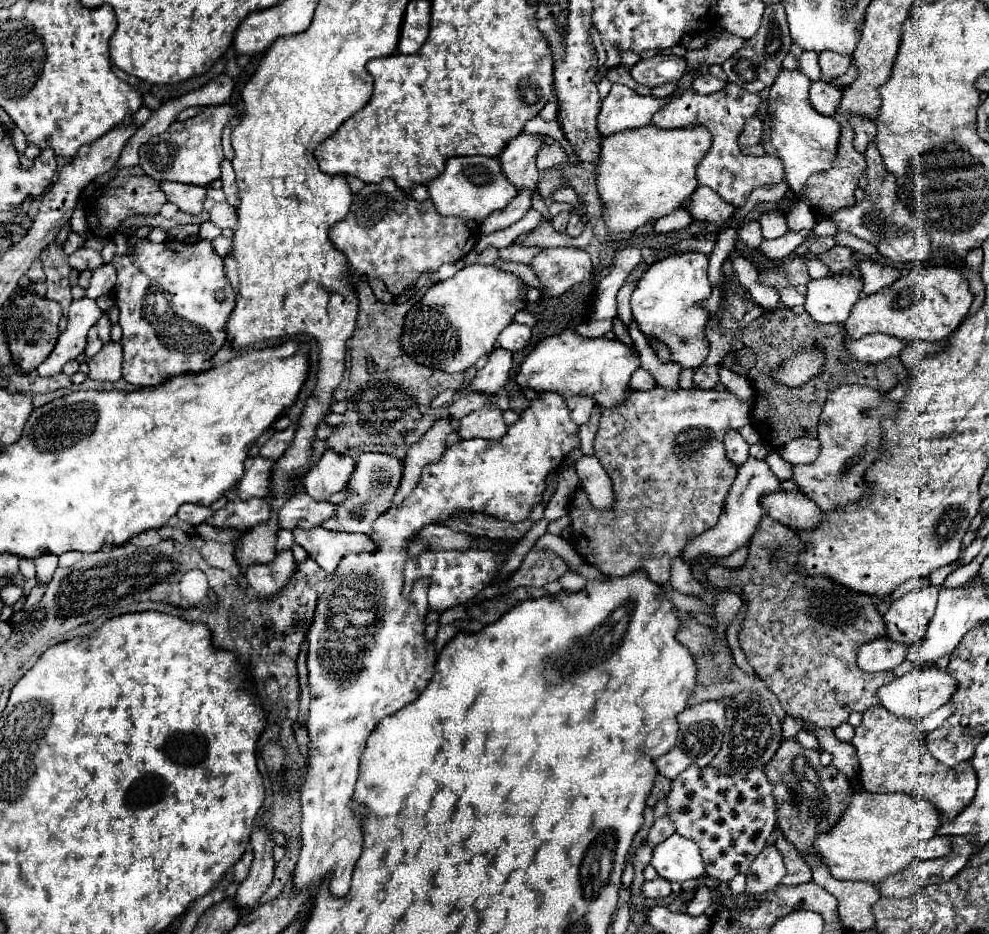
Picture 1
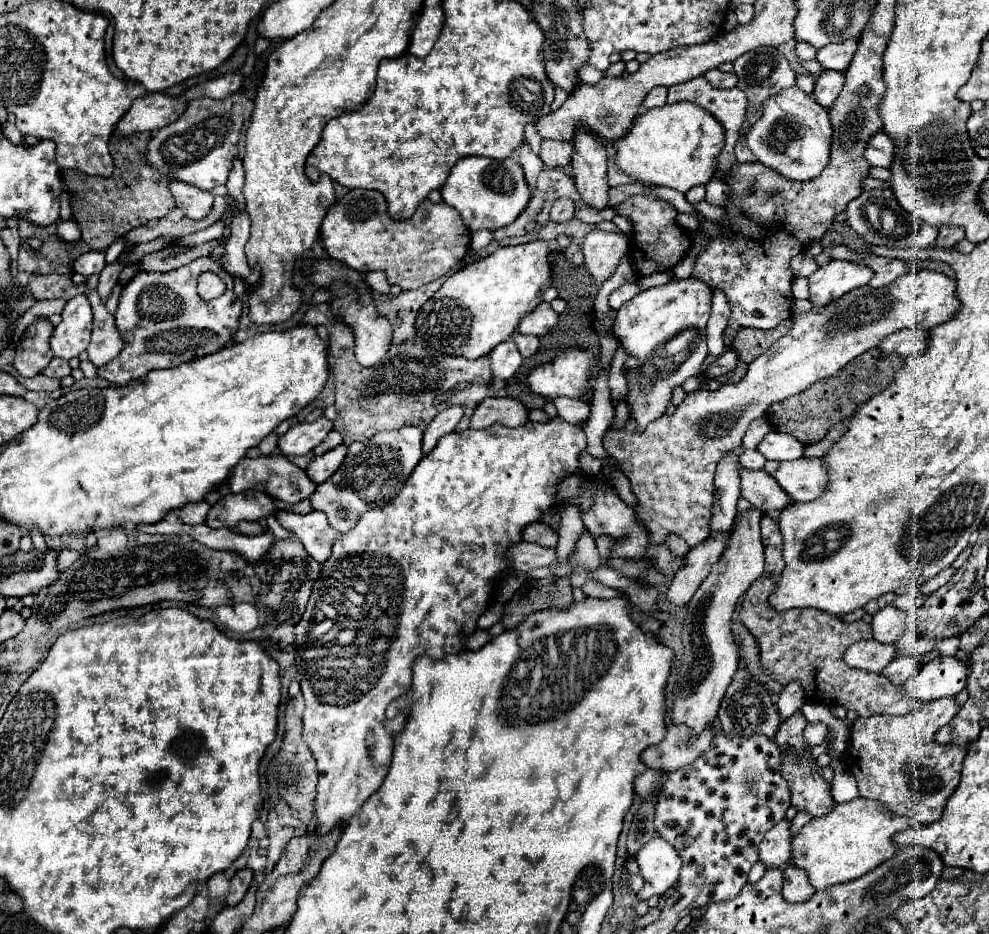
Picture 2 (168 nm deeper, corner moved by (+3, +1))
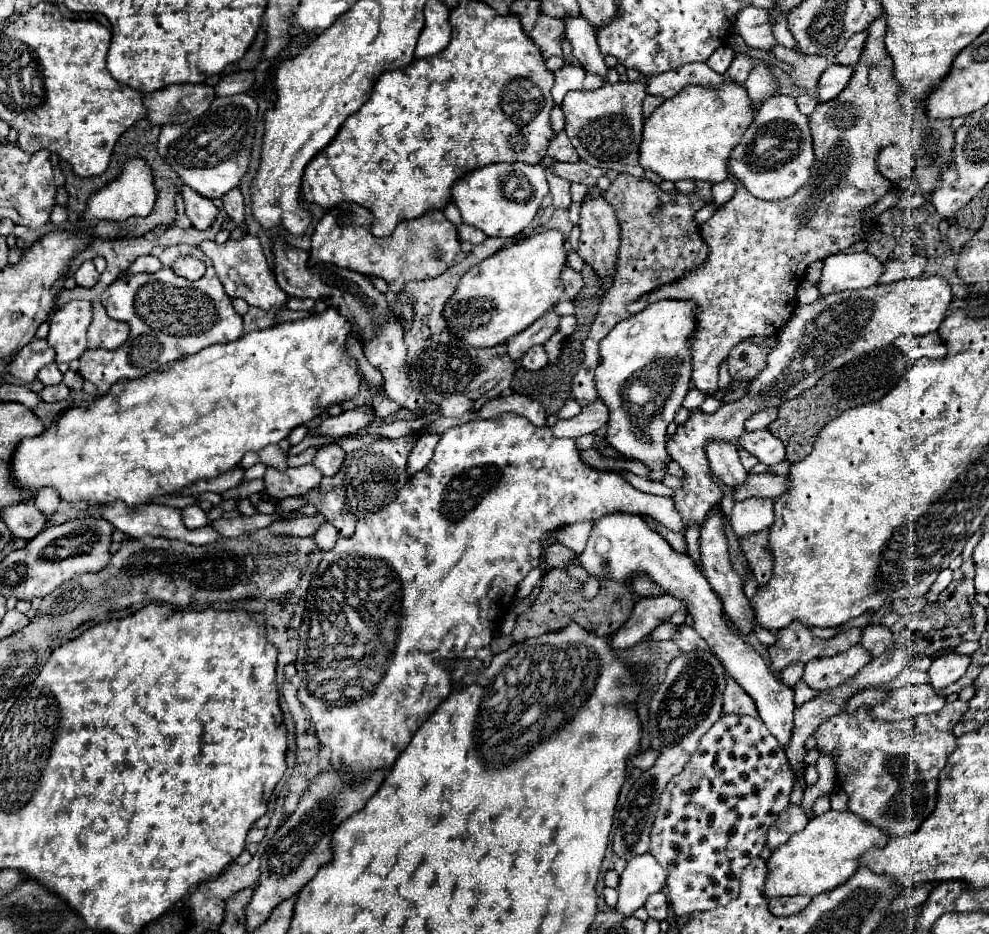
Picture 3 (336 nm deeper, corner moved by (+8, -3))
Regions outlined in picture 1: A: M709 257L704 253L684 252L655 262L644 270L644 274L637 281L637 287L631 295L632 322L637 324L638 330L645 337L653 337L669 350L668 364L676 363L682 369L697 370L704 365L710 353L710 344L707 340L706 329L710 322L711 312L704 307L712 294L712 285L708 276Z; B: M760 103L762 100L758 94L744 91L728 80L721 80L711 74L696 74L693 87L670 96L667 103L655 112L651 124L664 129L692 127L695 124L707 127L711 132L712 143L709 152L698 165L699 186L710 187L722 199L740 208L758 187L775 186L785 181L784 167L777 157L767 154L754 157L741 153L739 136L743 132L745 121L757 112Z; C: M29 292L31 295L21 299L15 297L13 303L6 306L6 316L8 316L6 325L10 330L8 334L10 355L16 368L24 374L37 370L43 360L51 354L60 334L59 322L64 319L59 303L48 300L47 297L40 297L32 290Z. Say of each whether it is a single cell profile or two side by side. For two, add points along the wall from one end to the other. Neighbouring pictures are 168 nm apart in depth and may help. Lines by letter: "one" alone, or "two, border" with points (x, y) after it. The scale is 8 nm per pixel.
A: one
B: two, border (728, 82), (721, 90), (710, 93), (696, 92), (693, 87)
C: one

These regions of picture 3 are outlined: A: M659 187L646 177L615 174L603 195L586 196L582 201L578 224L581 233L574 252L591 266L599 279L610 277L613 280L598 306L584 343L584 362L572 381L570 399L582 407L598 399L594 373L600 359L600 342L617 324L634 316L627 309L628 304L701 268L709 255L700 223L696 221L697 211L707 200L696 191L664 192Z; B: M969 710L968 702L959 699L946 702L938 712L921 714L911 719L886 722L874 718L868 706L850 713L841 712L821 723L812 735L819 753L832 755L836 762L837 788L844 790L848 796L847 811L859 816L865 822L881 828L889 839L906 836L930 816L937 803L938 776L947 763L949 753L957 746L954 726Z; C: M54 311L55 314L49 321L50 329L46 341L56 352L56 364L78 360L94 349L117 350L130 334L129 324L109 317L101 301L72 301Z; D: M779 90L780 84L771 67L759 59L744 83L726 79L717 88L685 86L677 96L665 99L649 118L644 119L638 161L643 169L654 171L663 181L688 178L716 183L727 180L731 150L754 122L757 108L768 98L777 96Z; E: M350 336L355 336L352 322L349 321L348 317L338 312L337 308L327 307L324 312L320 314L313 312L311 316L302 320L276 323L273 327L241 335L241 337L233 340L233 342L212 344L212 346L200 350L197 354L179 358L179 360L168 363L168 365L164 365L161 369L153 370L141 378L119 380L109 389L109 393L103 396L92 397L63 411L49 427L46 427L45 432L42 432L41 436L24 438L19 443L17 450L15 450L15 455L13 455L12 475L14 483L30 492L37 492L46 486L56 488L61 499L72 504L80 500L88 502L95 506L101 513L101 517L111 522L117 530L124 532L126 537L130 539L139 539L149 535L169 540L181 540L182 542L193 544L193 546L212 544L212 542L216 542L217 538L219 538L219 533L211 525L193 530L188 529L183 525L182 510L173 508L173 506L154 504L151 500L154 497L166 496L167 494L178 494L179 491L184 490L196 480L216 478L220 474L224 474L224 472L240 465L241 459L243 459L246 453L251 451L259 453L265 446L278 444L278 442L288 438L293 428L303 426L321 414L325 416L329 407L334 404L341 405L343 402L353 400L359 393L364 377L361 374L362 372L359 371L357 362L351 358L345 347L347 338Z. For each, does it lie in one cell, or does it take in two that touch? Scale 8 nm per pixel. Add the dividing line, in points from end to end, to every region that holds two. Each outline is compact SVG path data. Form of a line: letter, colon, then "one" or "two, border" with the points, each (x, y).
A: two, border (602, 195), (614, 210), (619, 227), (617, 269), (613, 279)
B: one
C: two, border (92, 303), (91, 318), (85, 333), (89, 350)
D: two, border (744, 83), (745, 91), (756, 108)
E: two, border (150, 501), (132, 506), (127, 505), (121, 500), (115, 500), (107, 504), (93, 504)

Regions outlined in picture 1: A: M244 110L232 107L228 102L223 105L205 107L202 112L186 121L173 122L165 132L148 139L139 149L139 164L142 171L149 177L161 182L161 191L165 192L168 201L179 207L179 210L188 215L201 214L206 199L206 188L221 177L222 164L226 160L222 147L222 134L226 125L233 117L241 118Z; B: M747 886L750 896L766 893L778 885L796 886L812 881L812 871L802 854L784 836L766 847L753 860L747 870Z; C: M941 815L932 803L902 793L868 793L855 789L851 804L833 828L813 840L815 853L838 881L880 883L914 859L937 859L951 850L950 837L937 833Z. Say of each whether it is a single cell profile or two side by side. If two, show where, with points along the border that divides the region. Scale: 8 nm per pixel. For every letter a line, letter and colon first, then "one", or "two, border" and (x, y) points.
A: two, border (161, 182), (172, 180), (188, 184), (199, 184), (206, 187)
B: two, border (774, 843), (774, 846), (782, 856), (786, 869), (780, 884)
C: one

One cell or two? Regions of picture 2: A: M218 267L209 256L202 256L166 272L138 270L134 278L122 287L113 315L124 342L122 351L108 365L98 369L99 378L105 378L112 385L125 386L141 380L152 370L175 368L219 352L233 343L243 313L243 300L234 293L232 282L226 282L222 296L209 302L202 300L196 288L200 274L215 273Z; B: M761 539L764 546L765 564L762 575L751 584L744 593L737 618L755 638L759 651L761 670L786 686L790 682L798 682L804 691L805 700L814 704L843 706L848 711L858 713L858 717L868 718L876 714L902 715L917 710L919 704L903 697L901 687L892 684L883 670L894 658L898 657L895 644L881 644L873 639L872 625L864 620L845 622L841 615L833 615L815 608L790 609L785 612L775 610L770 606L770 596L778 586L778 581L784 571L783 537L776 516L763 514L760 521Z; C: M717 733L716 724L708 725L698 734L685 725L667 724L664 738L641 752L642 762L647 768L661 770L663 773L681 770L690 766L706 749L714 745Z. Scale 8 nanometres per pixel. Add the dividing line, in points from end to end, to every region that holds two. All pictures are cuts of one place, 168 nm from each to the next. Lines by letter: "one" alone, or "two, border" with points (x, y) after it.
A: one
B: two, border (872, 639), (855, 641), (843, 654), (843, 660), (851, 667), (882, 673)
C: one

